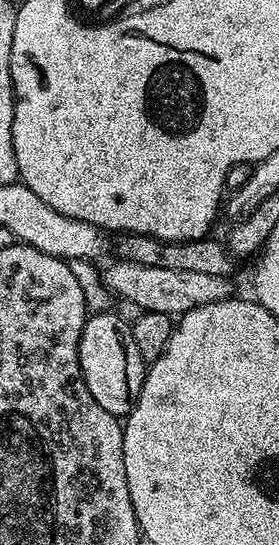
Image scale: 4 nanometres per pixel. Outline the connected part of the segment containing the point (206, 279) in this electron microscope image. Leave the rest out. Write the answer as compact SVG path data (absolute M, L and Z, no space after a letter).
M117 259L102 275L105 286L111 295L121 301L136 303L145 312L157 311L173 318L179 318L185 312L198 306L208 306L222 302L233 295L232 280L218 274L201 274L201 272L183 270L165 270L159 266L138 266L129 260Z

